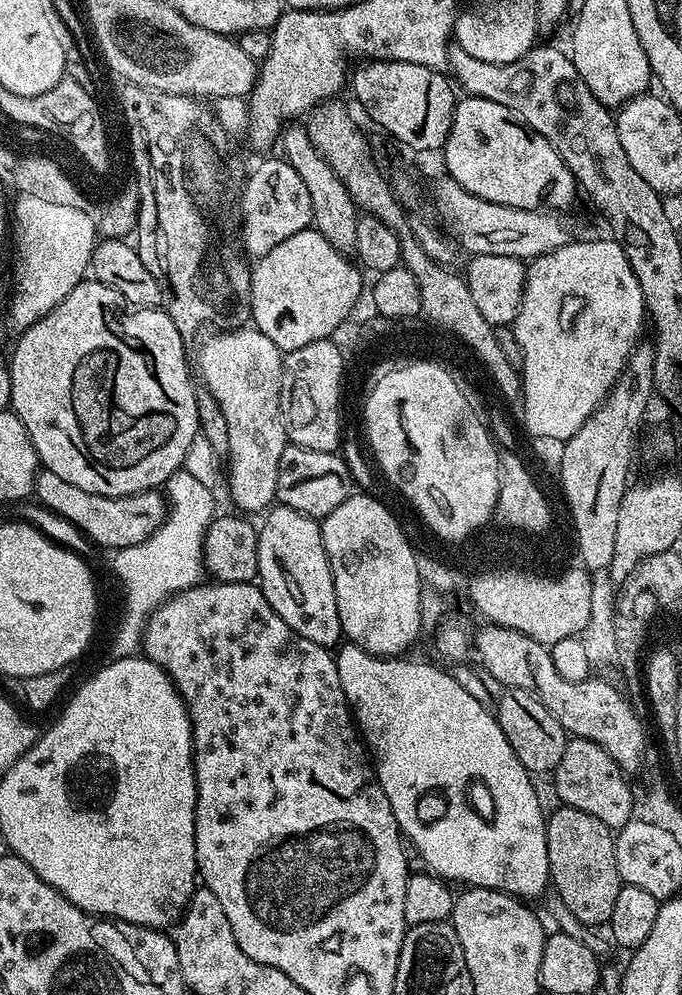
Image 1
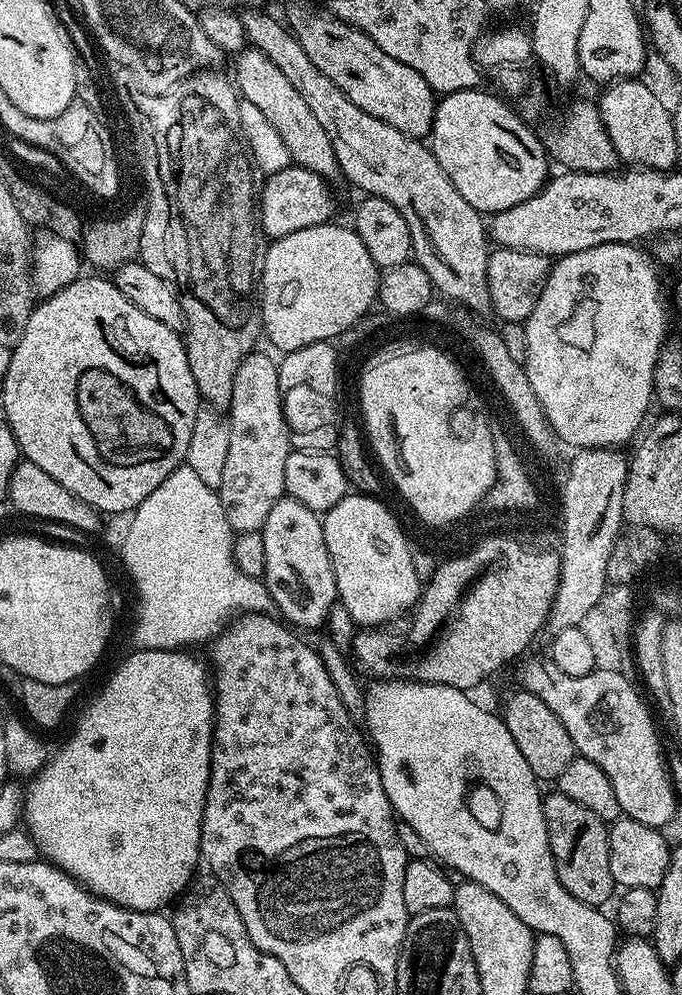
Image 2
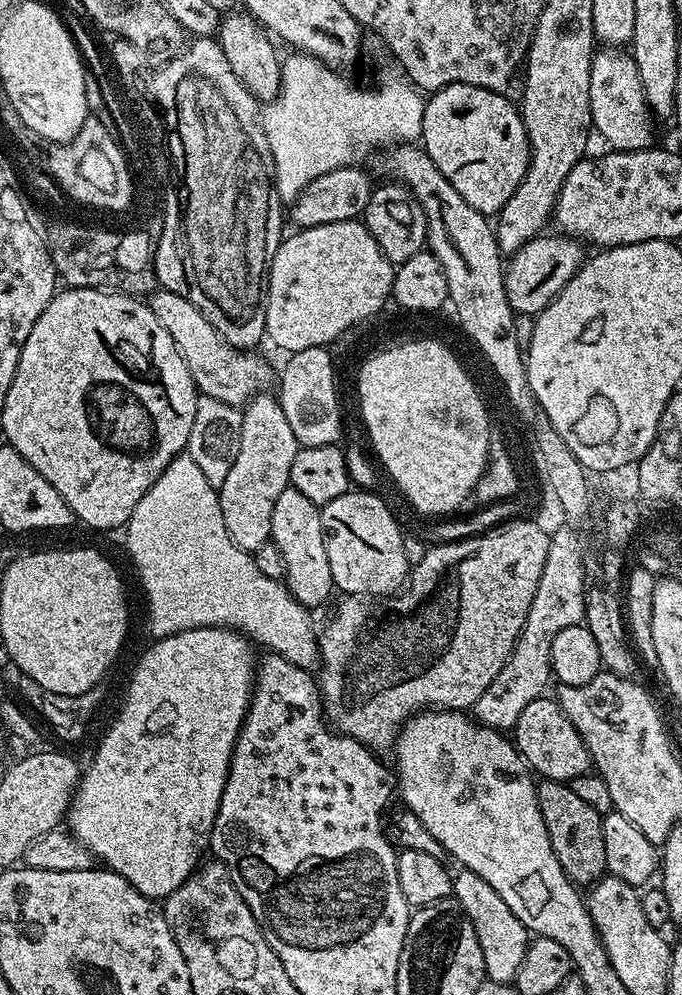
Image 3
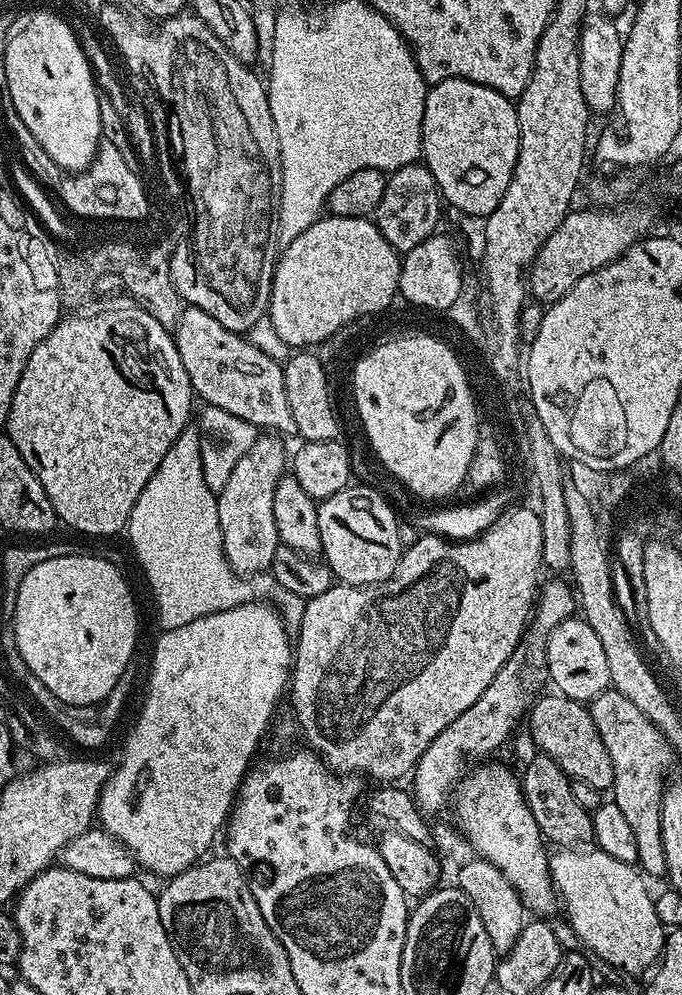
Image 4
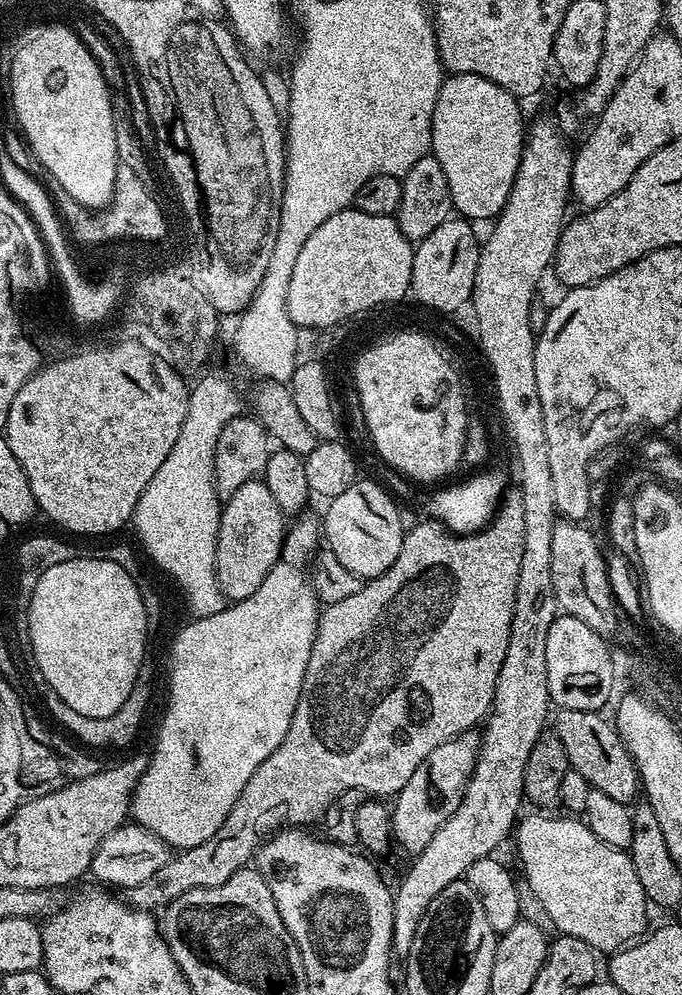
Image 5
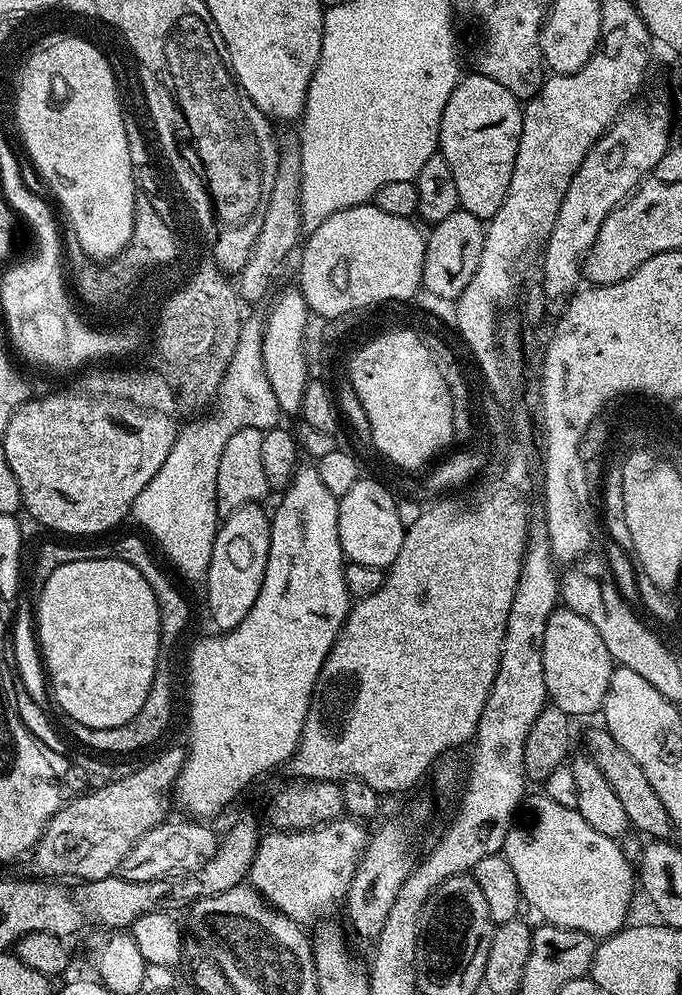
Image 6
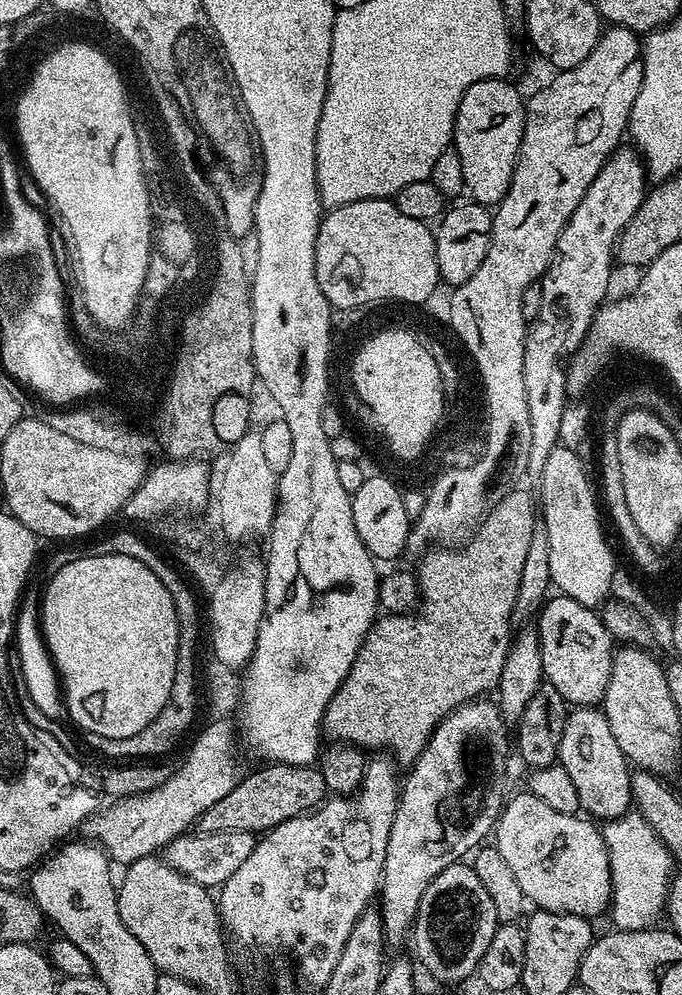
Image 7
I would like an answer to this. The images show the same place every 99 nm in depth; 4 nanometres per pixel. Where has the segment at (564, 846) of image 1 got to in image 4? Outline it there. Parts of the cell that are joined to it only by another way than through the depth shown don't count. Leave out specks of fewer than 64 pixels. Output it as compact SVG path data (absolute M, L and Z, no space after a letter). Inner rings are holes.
M543 754L533 755L533 760L524 768L524 776L519 777L520 788L524 792L526 802L530 806L530 814L534 814L534 822L538 822L540 835L552 846L584 846L593 839L592 812L578 803L574 798L572 777L566 775L562 766L554 762L554 758Z

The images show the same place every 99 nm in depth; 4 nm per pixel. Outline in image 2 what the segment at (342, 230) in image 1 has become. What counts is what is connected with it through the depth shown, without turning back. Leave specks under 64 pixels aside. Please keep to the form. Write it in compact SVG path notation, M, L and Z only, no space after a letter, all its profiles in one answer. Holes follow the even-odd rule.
M251 46L235 53L234 60L236 60L234 83L243 103L262 110L266 122L270 122L270 126L278 130L282 142L288 147L291 159L299 167L318 174L323 180L339 181L342 173L338 166L338 158L334 154L334 146L326 130L322 130L322 122L318 122L318 118L310 114L310 106L306 106L306 98L302 98L302 94L294 90L290 78L286 78L286 74L282 74L282 70L278 70L278 66L274 66L274 62L266 58L266 54Z

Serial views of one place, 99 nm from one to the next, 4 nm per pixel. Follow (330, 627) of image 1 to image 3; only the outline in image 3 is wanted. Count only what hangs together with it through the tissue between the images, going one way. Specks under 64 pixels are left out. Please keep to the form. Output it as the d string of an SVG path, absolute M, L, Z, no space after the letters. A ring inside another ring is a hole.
M289 486L282 490L282 494L278 494L278 502L274 502L270 526L272 527L270 541L281 552L284 563L283 583L299 604L303 604L309 610L315 610L319 604L326 603L328 595L334 592L330 558L326 558L320 508L314 502L310 502L306 494L298 494L296 488Z

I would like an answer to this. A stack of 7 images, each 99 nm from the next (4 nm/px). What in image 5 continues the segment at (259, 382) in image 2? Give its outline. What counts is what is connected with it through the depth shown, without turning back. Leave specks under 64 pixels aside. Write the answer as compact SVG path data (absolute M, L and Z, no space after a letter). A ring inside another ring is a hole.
M263 479L248 480L244 485L239 486L232 497L223 501L216 543L216 577L225 601L235 602L250 598L250 594L254 594L254 590L262 586L266 574L270 574L270 570L282 558L285 531L286 514L278 506L278 502L274 502L270 490L266 490Z

